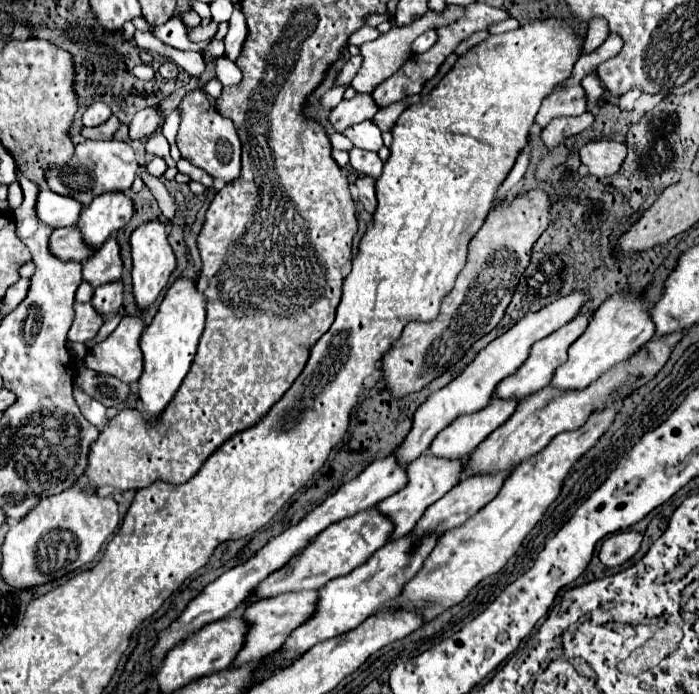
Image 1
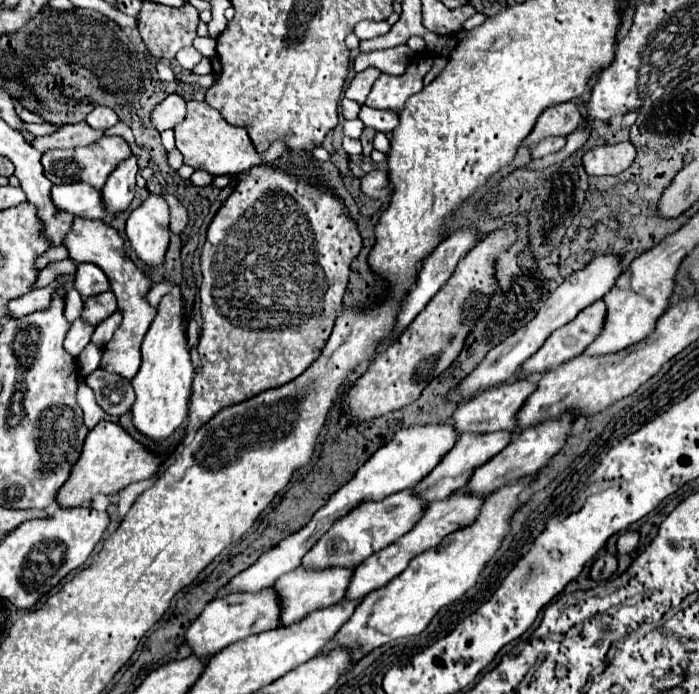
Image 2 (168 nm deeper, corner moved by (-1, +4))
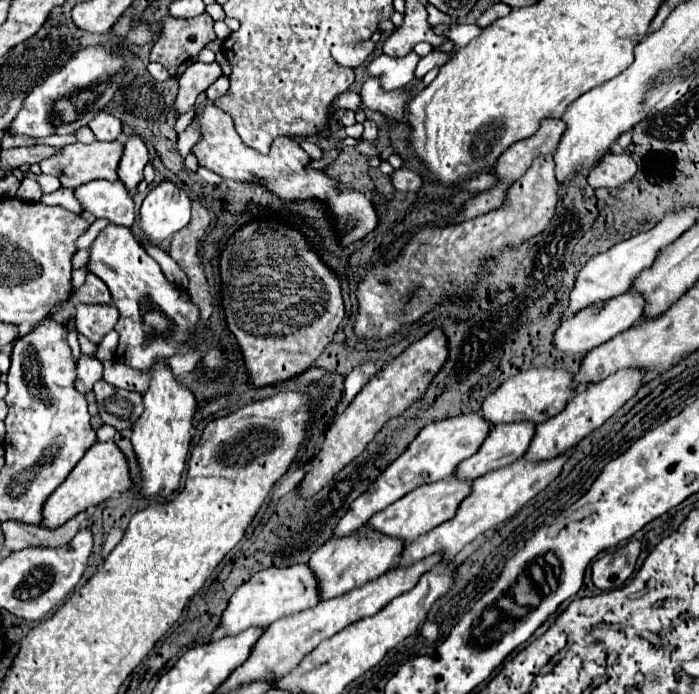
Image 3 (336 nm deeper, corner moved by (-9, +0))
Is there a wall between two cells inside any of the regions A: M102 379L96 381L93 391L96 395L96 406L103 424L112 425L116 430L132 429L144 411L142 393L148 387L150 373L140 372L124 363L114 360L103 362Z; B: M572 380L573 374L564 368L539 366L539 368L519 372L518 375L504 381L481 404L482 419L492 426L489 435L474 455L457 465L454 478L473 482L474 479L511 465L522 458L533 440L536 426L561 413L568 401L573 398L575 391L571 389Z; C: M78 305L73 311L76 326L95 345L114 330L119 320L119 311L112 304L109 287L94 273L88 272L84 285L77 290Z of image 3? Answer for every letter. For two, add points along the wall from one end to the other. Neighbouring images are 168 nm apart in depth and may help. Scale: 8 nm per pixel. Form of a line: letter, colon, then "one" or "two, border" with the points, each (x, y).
A: two, border (102, 379), (116, 386), (141, 393)
B: two, border (492, 426), (518, 421), (530, 421), (535, 426)
C: two, border (78, 304), (95, 303), (111, 304)

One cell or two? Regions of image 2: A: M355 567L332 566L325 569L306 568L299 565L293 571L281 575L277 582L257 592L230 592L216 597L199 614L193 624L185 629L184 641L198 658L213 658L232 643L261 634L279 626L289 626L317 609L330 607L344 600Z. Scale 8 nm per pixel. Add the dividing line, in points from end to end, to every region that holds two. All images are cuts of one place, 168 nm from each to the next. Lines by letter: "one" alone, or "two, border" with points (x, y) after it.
A: two, border (272, 586), (280, 603), (280, 625)

